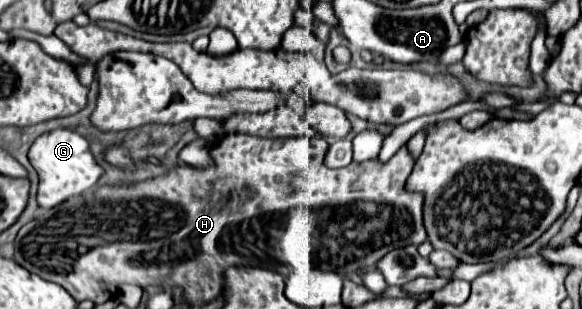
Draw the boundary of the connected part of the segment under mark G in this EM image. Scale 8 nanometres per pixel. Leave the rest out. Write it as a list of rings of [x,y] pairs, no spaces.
[[[66,128],[52,130],[52,132],[46,132],[40,138],[36,138],[36,142],[32,144],[32,148],[28,152],[28,158],[40,174],[38,204],[42,208],[54,208],[54,206],[66,202],[70,196],[80,196],[82,192],[96,186],[96,182],[104,174],[104,168],[96,162],[96,158],[90,152],[88,140],[84,136],[80,136],[78,132],[66,130]]]

